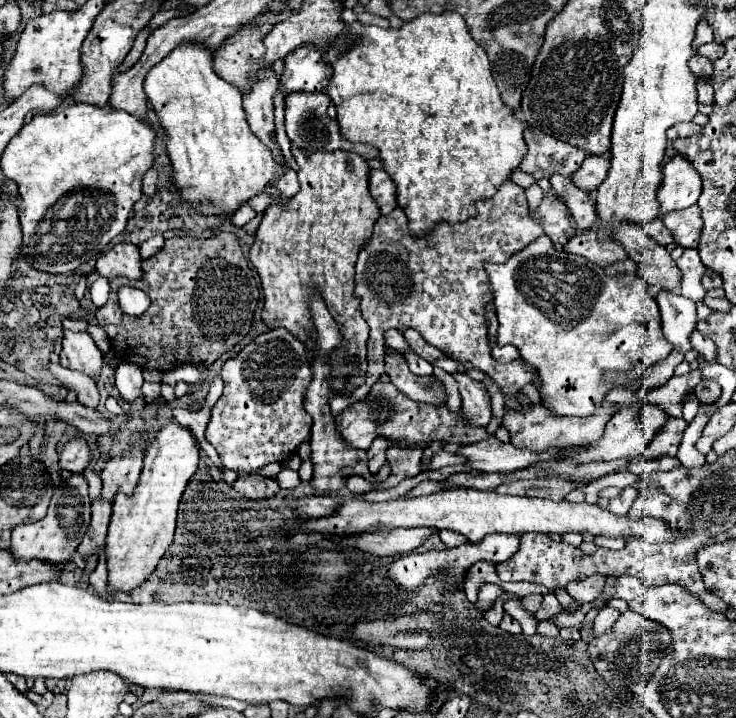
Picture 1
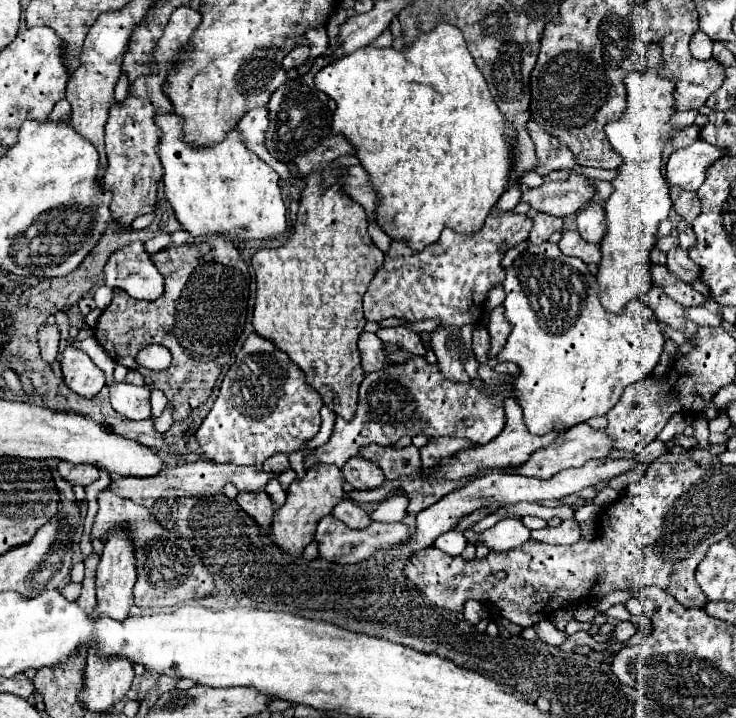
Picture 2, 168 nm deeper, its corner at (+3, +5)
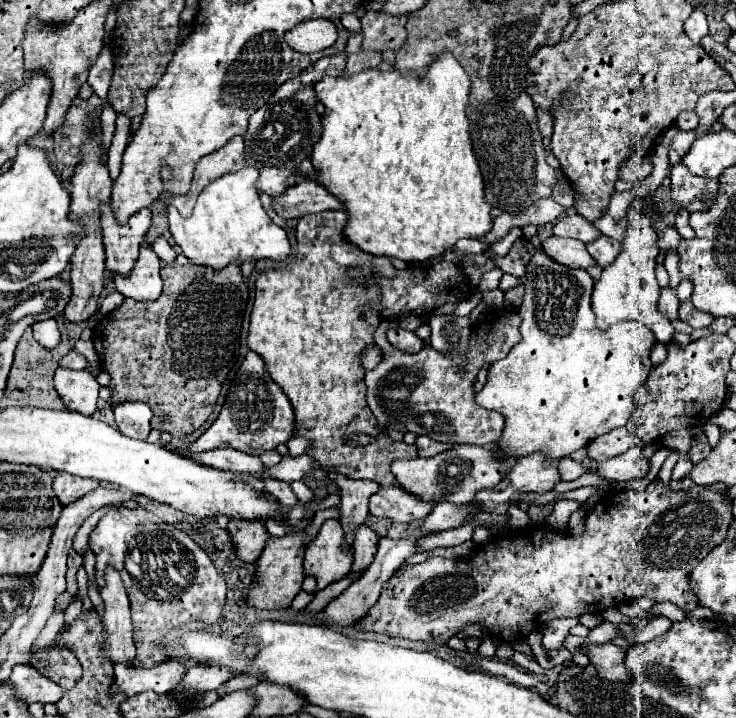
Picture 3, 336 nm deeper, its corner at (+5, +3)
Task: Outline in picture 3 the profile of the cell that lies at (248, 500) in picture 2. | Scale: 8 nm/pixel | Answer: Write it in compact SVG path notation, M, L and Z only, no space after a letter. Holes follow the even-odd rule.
M230 519L228 529L236 543L236 553L244 561L256 561L268 541L268 531L260 519Z

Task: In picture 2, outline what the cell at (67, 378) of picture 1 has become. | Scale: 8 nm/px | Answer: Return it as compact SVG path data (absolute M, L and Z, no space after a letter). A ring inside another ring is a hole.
M42 325L38 331L38 345L44 361L54 363L58 357L58 341L60 341L60 329L58 325Z

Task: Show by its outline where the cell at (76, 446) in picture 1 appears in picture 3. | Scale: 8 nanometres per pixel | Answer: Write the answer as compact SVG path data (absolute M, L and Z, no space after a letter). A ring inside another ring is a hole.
M58 473L54 477L54 491L62 505L72 503L74 499L84 497L88 491L94 491L98 487L100 487L100 481L96 479L82 479L82 477L68 475L68 473Z

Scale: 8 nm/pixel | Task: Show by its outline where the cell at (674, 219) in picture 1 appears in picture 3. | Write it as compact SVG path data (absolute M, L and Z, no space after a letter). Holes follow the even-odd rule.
M674 165L670 171L670 195L678 207L684 207L688 213L704 211L714 203L718 195L718 179L700 179L684 167Z

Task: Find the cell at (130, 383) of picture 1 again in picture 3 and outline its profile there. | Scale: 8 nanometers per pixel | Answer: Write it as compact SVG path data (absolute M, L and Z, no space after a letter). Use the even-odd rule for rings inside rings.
M122 401L114 405L118 429L132 439L146 439L150 433L152 409L142 401Z

